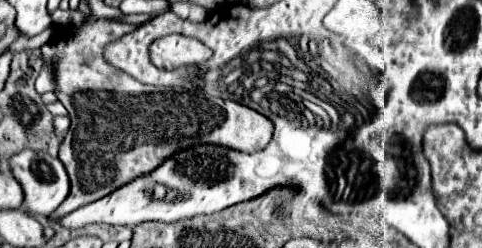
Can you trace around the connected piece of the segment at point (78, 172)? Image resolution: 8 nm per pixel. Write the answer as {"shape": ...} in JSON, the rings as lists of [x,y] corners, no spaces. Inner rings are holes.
{"shape":[[[97,19],[95,23],[85,23],[79,27],[73,35],[63,37],[55,43],[47,43],[41,47],[45,61],[55,61],[55,79],[57,79],[57,99],[67,107],[69,117],[71,117],[71,127],[61,141],[59,149],[59,159],[67,169],[69,181],[71,181],[71,193],[51,215],[53,219],[61,219],[67,213],[93,203],[109,193],[113,193],[117,187],[143,177],[151,171],[155,171],[165,159],[171,155],[185,151],[189,147],[197,145],[219,145],[243,153],[255,153],[263,147],[273,137],[273,123],[263,117],[261,113],[235,103],[235,101],[225,101],[221,97],[211,97],[201,91],[189,91],[183,87],[155,87],[155,85],[143,85],[131,75],[115,69],[109,65],[103,57],[103,51],[109,43],[123,35],[135,30],[139,25],[133,23],[121,23],[121,21],[105,21]]]}

